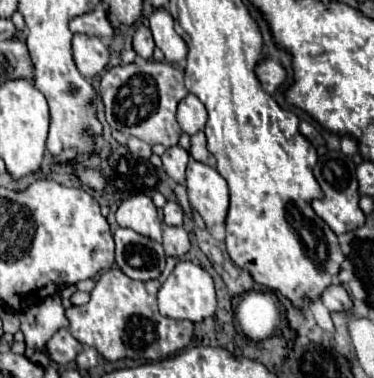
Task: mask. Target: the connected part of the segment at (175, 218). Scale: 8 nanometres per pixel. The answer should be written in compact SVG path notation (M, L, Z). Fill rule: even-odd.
M166 201L162 211L164 211L164 223L168 223L168 225L182 225L184 213L182 213L182 207L176 201Z

